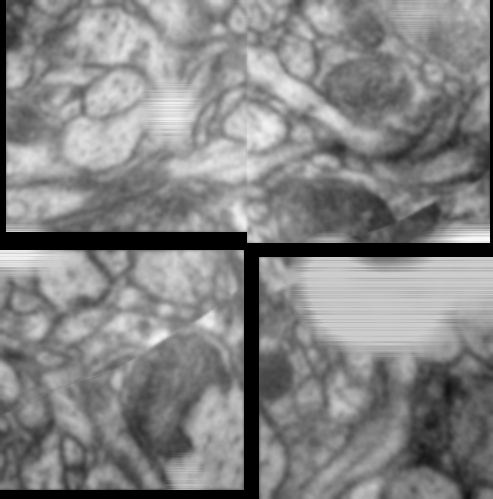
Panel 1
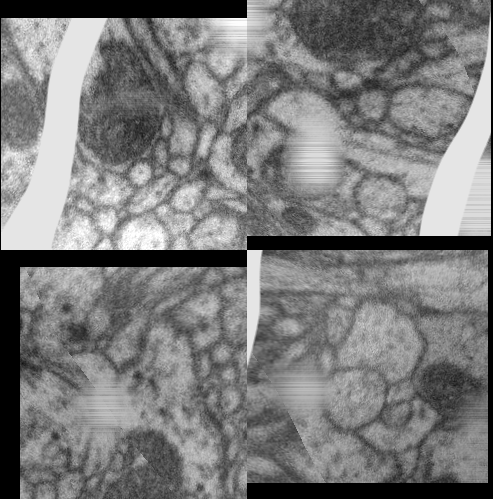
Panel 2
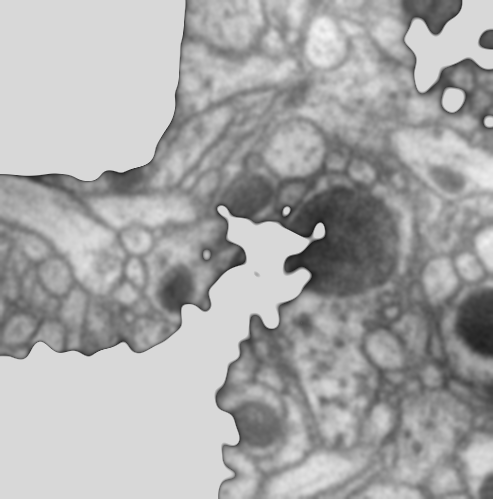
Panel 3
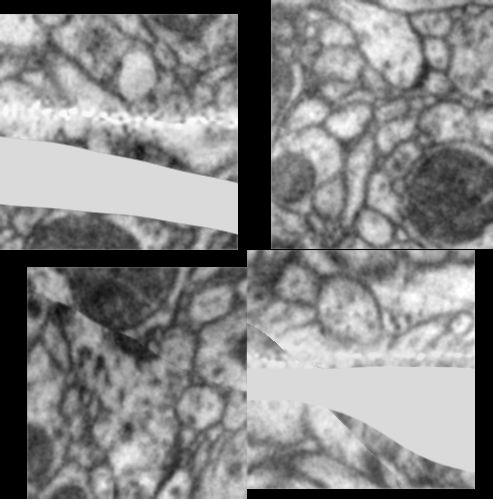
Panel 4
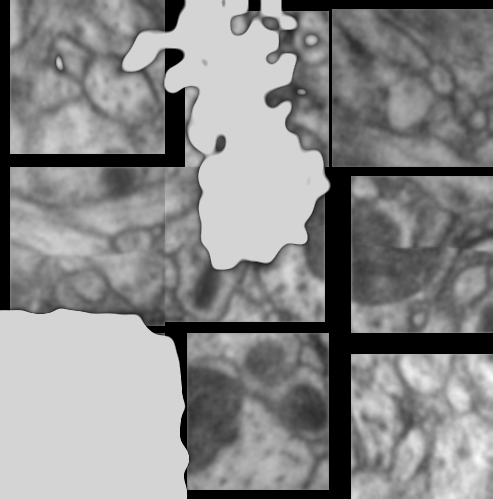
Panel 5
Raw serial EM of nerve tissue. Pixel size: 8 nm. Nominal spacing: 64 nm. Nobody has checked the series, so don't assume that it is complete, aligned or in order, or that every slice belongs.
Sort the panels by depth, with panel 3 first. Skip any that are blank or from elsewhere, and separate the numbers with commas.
3, 5, 4, 2, 1

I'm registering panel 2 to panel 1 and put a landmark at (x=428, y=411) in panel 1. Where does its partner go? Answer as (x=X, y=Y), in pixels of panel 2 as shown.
(x=110, y=312)

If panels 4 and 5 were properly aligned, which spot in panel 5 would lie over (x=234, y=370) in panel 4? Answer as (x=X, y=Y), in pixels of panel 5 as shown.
(x=491, y=363)

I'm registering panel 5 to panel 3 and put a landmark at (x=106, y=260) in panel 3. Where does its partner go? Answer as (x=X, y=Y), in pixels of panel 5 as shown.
(x=146, y=269)

